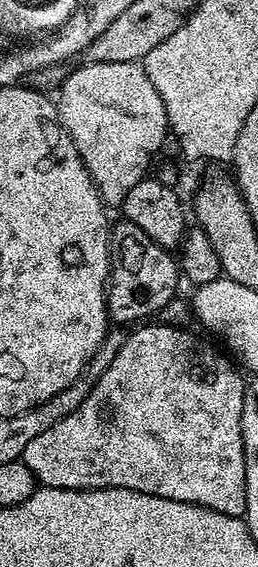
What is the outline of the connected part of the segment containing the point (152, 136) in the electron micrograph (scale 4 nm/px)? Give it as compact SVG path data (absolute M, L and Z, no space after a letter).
M83 62L83 67L71 70L57 88L56 106L57 120L62 128L72 137L88 173L94 179L94 185L102 196L102 202L107 208L121 208L128 192L151 174L150 162L154 154L162 147L166 135L168 139L168 124L164 101L160 101L160 93L156 93L156 85L148 77L145 66L141 62L111 63Z

